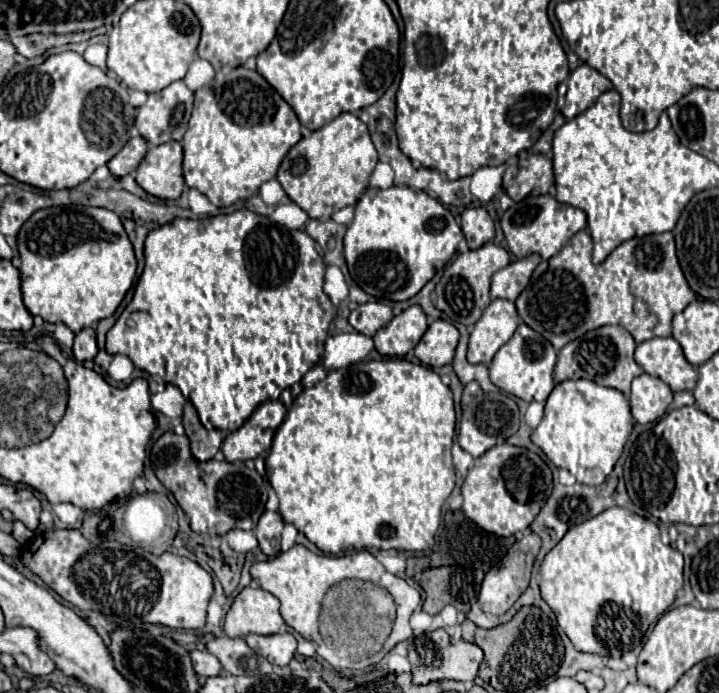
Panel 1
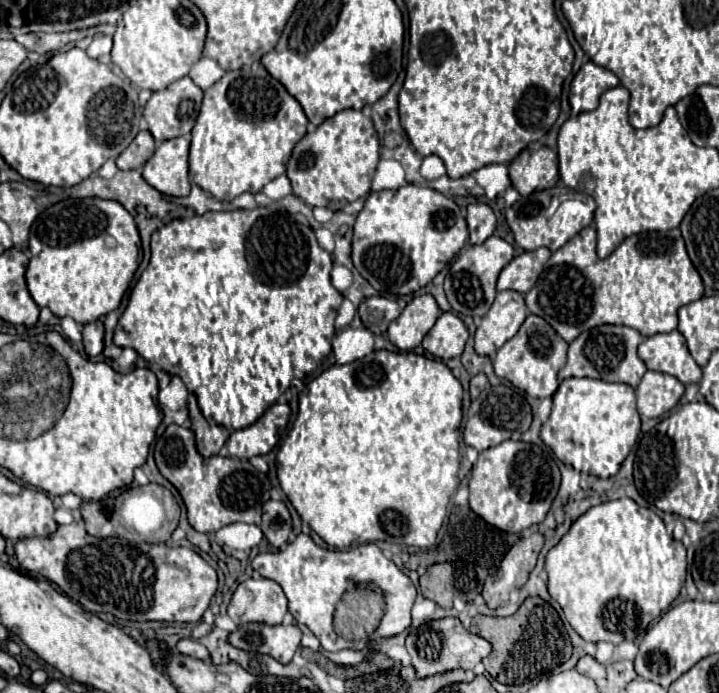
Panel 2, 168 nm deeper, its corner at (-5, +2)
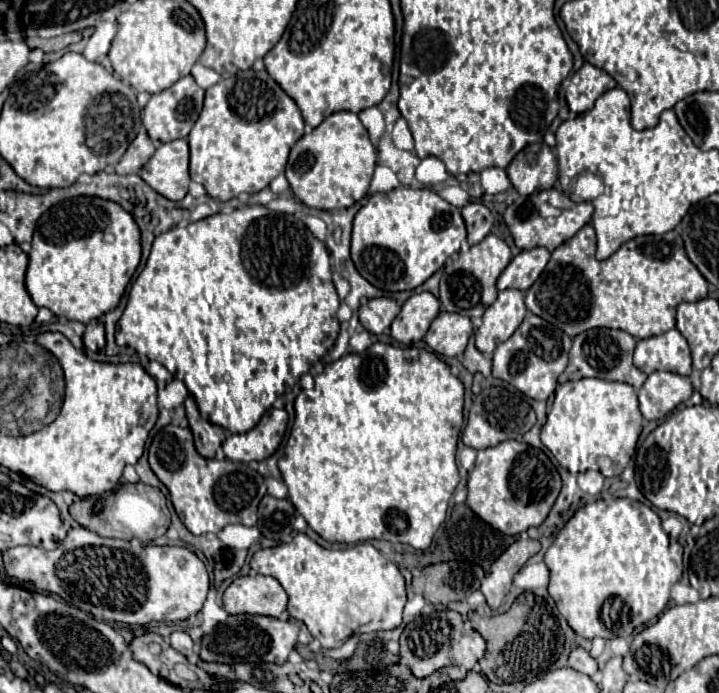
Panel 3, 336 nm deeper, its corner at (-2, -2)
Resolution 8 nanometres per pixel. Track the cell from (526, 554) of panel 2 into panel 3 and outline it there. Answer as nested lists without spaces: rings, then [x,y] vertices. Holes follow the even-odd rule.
[[[518,538],[490,568],[490,574],[482,580],[480,592],[486,596],[486,602],[492,610],[496,610],[504,596],[512,588],[512,580],[518,570],[540,550],[540,542],[532,538]]]

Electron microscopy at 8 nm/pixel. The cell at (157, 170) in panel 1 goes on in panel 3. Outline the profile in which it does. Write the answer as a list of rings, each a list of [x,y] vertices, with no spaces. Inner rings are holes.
[[[172,140],[162,144],[140,170],[140,178],[168,200],[182,200],[188,194],[188,142]]]

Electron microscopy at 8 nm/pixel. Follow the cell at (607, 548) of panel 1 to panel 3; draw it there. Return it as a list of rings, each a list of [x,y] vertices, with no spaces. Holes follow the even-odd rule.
[[[628,498],[616,500],[596,500],[584,506],[566,522],[566,530],[558,534],[554,546],[544,556],[550,570],[548,592],[554,598],[560,614],[566,618],[568,626],[582,638],[628,638],[634,628],[656,618],[670,600],[670,588],[680,580],[683,572],[683,547],[671,540],[660,526],[658,514],[640,502],[630,502]]]

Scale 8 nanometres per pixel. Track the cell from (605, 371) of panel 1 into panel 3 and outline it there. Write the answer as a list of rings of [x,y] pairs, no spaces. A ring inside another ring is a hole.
[[[594,328],[588,332],[582,332],[574,338],[572,350],[570,350],[570,360],[566,370],[560,374],[558,382],[568,382],[568,380],[580,380],[580,378],[602,378],[602,380],[612,380],[612,382],[626,382],[634,390],[640,390],[640,386],[646,380],[646,374],[640,372],[632,364],[632,352],[636,348],[636,338],[630,336],[628,332],[622,330],[608,330],[608,328]]]

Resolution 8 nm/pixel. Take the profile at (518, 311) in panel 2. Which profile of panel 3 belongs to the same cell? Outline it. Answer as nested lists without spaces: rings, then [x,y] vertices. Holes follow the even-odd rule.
[[[502,290],[494,304],[490,304],[482,316],[482,326],[474,332],[476,348],[490,356],[494,348],[508,340],[522,324],[526,314],[524,296],[520,290]]]

